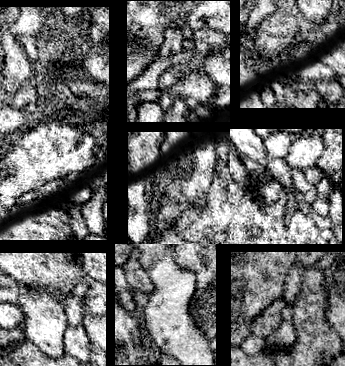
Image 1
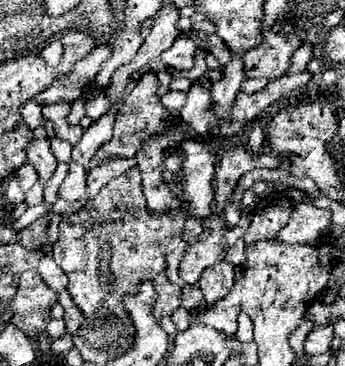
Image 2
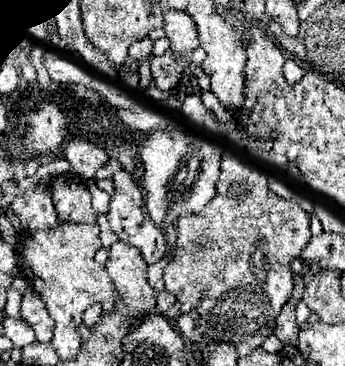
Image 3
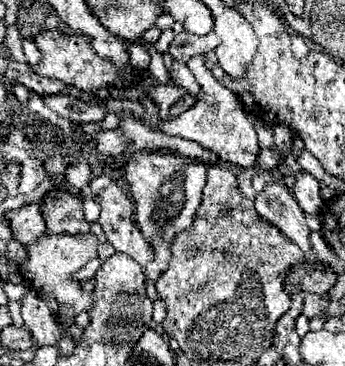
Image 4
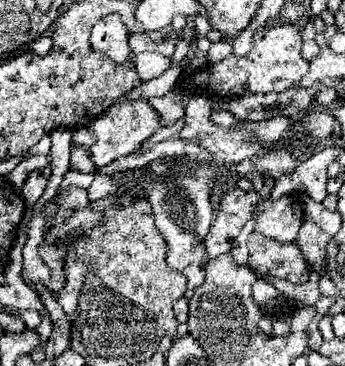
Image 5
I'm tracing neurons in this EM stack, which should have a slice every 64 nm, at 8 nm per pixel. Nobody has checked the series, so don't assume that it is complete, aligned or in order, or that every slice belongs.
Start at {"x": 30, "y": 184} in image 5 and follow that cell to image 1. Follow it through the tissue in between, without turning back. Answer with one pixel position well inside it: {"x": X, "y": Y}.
{"x": 304, "y": 154}

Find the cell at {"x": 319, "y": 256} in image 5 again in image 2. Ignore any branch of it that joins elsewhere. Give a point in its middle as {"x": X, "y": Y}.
{"x": 307, "y": 224}

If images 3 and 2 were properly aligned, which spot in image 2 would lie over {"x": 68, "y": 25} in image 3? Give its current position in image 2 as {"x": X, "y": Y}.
{"x": 277, "y": 4}

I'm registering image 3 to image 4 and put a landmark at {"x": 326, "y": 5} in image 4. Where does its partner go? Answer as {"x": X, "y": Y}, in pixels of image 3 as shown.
{"x": 322, "y": 21}

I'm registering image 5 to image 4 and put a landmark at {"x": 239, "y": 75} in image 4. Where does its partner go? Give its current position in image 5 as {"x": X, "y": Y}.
{"x": 108, "y": 74}

